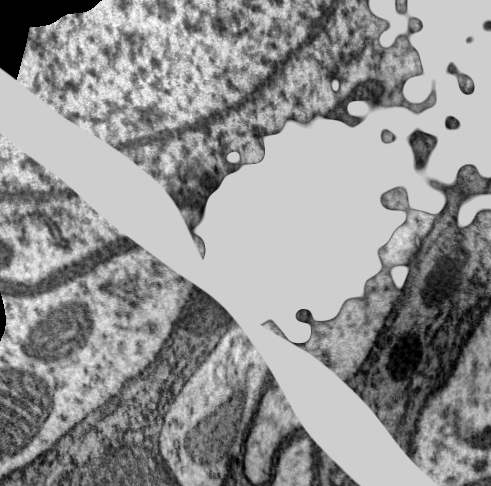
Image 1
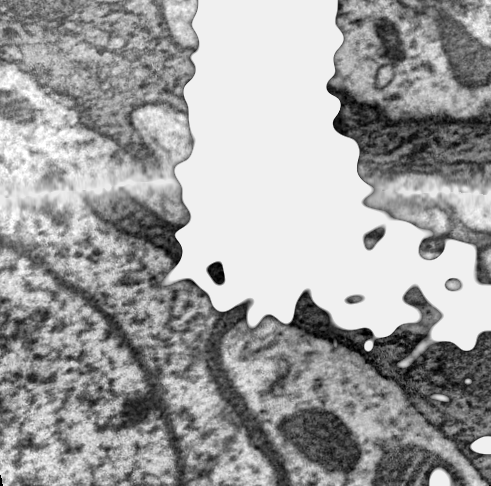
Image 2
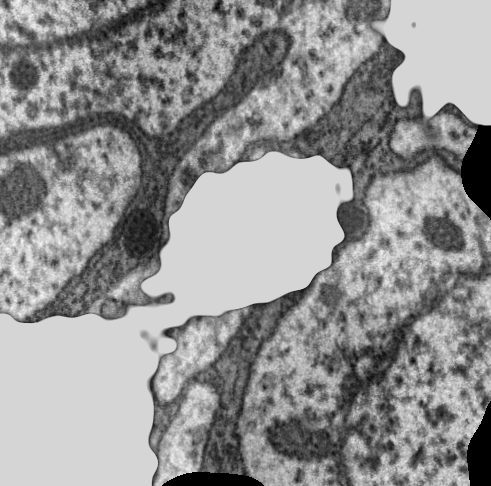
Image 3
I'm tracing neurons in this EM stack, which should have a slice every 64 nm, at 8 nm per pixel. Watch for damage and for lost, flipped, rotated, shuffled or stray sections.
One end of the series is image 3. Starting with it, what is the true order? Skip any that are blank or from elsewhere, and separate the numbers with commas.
3, 2, 1

